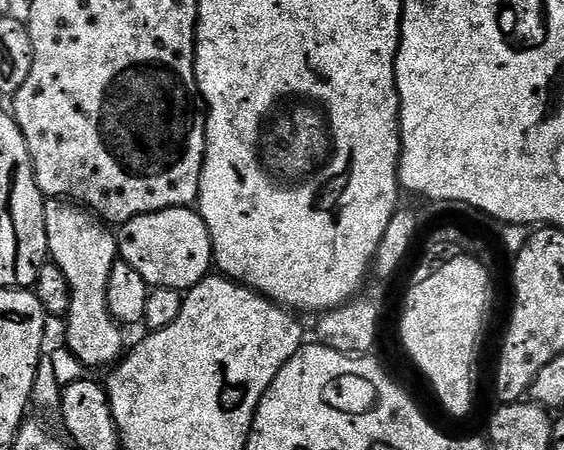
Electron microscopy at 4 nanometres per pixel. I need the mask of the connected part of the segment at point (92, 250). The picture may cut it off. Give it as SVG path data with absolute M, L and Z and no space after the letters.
M47 200L43 207L50 261L59 265L71 289L71 307L67 310L67 346L83 366L110 367L118 363L125 353L124 331L109 312L107 303L109 272L113 272L113 264L119 258L116 235L110 234L107 231L110 229L90 210L70 200Z

